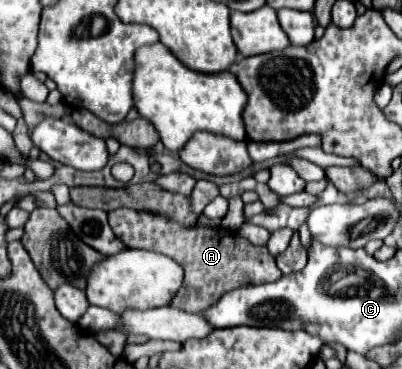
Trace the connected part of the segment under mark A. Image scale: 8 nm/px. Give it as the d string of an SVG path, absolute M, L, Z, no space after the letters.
M118 208L108 212L108 220L114 234L128 248L144 248L166 254L184 268L184 276L188 278L188 288L180 288L176 296L170 300L170 306L176 306L184 312L206 310L220 294L224 294L224 290L234 290L246 284L276 282L282 276L274 256L268 252L266 246L252 246L248 240L234 236L224 228L208 228L208 226L182 228L160 216L128 208Z

